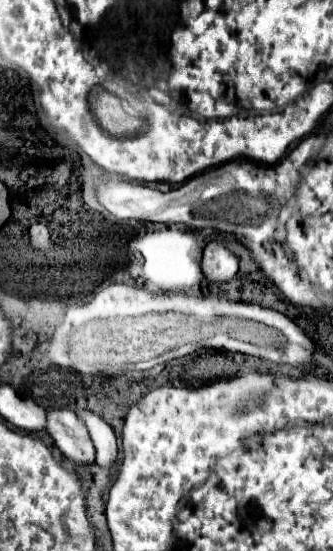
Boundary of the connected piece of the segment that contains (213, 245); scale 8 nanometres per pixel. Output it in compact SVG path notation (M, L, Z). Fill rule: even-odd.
M209 242L203 250L201 270L209 282L229 282L239 268L239 260L221 242Z

